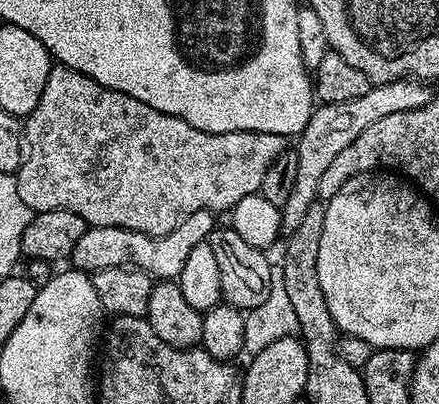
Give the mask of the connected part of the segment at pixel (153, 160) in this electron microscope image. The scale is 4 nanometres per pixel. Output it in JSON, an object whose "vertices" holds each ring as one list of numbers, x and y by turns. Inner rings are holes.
{"vertices":[[65,66,51,67,48,74,48,82,44,82,44,94,40,94,40,102,36,102,36,110,32,110,30,116,24,120,24,155,22,165,19,166,16,179,20,190,20,199,24,201,24,206,30,208,31,213,37,214,48,210,72,210,72,214,80,214,84,222,91,228,96,226,116,226,117,228,127,228,143,232,149,236,163,236,180,222,188,218,188,214,196,214,196,210,208,210,215,214,229,213,234,207,235,200,238,199,242,188,242,172,255,172,261,174,272,166,272,162,281,154,287,151,288,144,280,134,264,134,263,132,205,132,196,130,196,126,188,126,175,116,164,114,160,110,152,110,140,98,132,98,120,90,112,90,100,86,91,76,80,74,76,70]]}

